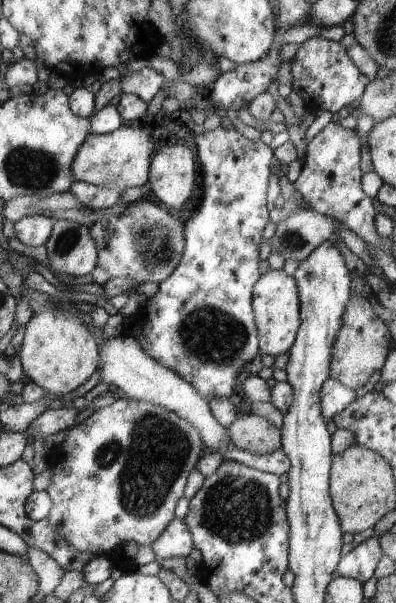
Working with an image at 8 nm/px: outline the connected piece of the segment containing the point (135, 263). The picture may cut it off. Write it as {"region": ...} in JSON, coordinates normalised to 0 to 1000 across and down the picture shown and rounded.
{"region":[[[386,333],[336,335],[311,353],[260,360],[230,378],[230,393],[250,410],[247,441],[285,459],[331,459],[346,469],[422,466],[462,431],[470,376],[414,340]]]}

